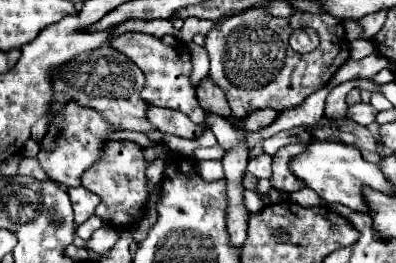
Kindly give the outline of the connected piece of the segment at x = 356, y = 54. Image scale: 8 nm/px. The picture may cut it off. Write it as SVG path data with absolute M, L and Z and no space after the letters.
M355 40L351 42L351 58L365 58L369 54L373 54L375 48L369 40Z

